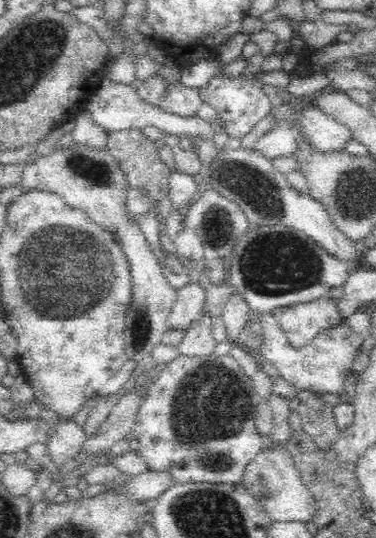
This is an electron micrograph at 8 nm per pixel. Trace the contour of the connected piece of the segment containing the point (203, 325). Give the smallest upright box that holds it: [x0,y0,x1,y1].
[177,313,217,358]

